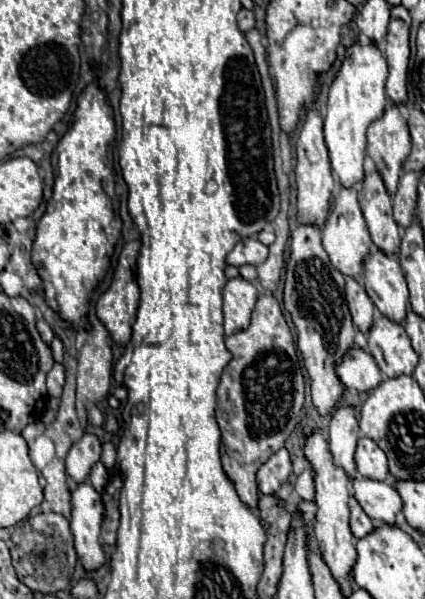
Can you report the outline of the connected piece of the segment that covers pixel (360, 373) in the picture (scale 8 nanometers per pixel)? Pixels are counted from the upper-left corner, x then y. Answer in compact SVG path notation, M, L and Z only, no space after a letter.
M351 347L347 359L343 359L341 365L337 365L337 375L345 383L345 387L351 387L359 393L367 393L383 381L375 359L367 351L357 347Z

